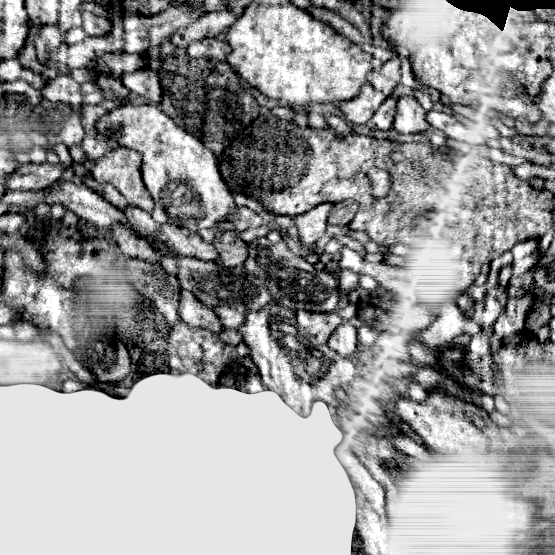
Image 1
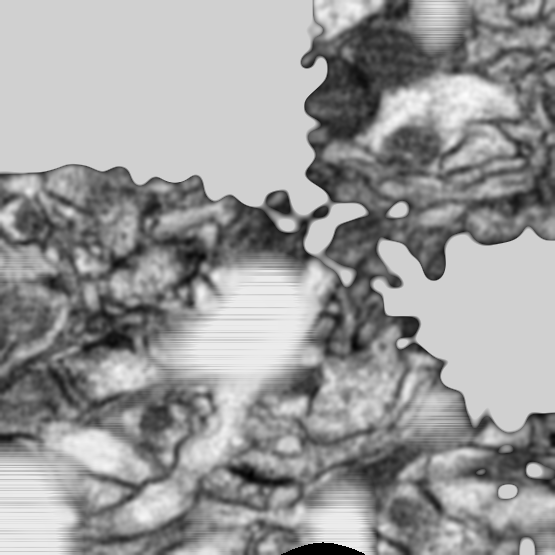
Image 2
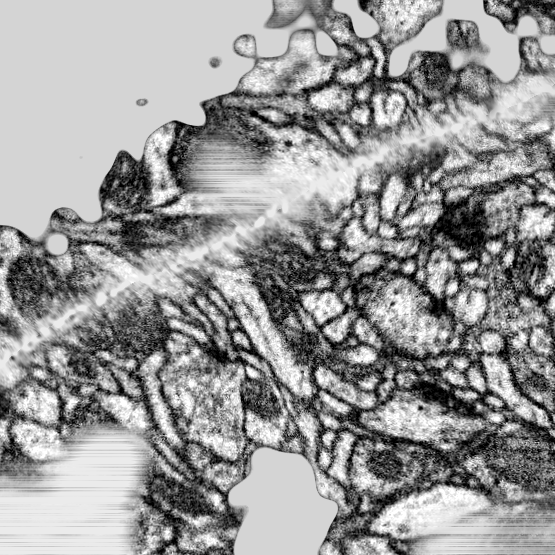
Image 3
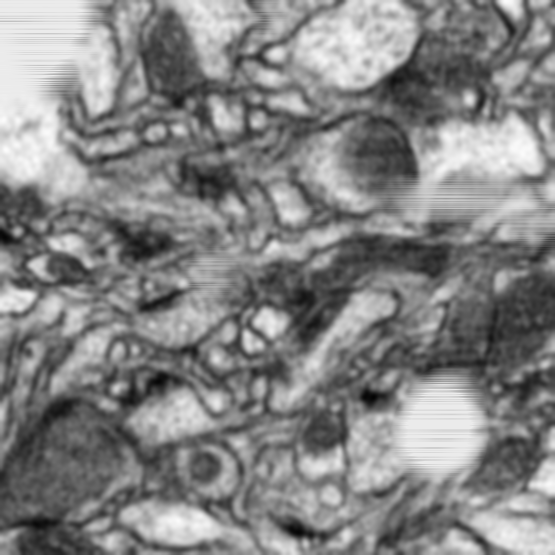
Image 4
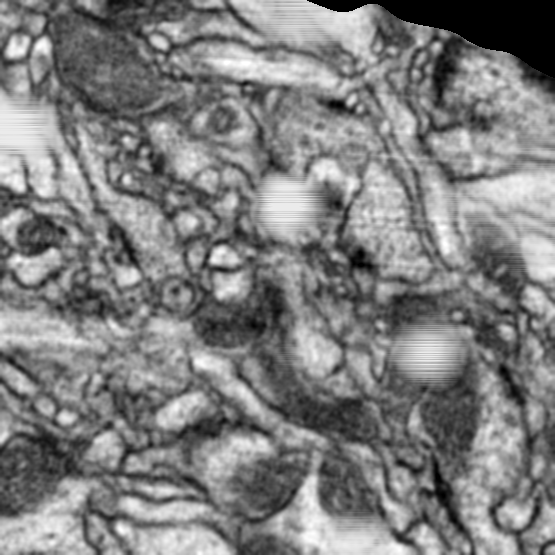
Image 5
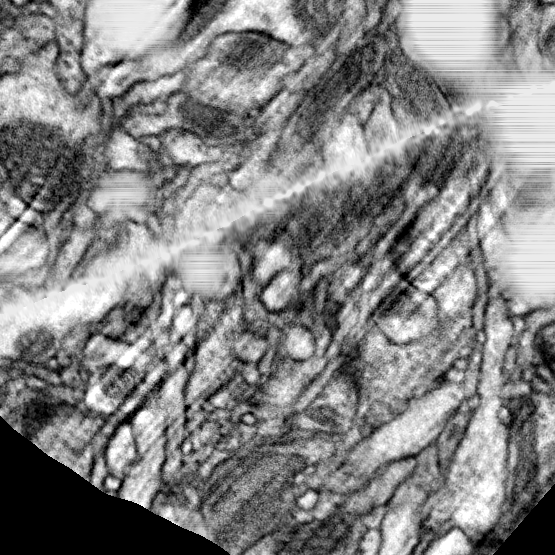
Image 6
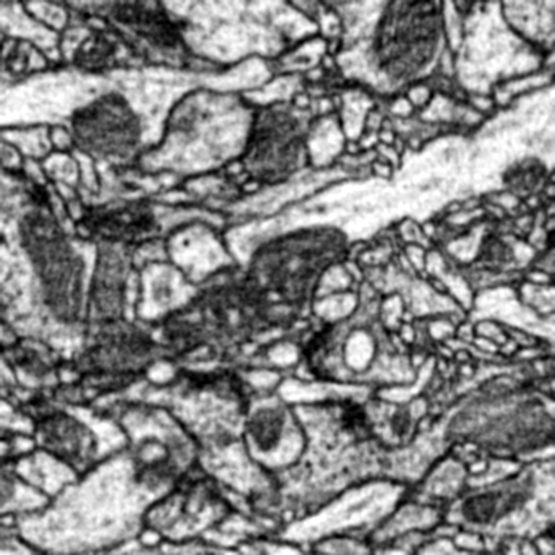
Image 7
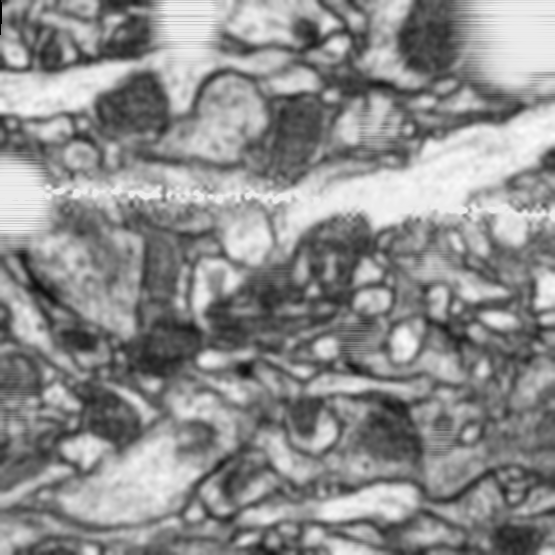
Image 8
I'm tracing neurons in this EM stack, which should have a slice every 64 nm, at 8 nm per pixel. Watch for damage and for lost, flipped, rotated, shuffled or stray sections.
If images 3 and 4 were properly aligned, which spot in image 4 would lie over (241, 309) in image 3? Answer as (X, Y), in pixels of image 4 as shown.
(348, 343)

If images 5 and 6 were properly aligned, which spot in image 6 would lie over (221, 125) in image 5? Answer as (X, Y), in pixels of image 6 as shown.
(326, 411)

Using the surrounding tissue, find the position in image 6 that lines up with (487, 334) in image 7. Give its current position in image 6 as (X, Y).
(191, 434)

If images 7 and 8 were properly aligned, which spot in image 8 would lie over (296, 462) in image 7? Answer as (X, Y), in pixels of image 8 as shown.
(332, 446)

